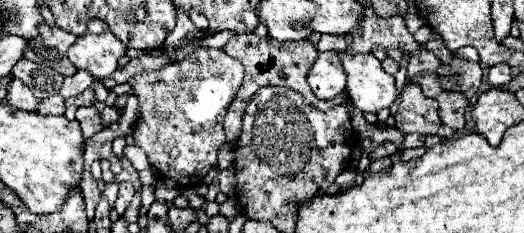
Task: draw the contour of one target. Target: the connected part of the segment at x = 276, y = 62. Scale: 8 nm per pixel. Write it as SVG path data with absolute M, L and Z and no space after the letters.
M249 32L249 34L239 34L239 36L233 36L225 48L223 48L229 56L237 58L243 68L245 68L245 80L241 84L241 90L239 94L235 96L233 104L229 106L227 114L225 114L225 136L227 136L227 142L229 144L235 144L237 138L241 136L241 118L243 118L243 112L251 100L251 96L257 92L257 88L265 86L265 84L273 84L273 86L283 86L283 88L291 88L295 92L299 92L303 96L303 100L307 100L309 106L317 108L319 112L327 112L331 110L333 106L341 104L345 98L343 96L337 96L333 100L317 100L317 96L313 96L313 90L309 88L309 82L307 82L307 74L309 74L309 68L313 66L313 60L317 60L317 48L311 40L299 40L299 42L277 42L273 40L271 36L257 36L255 32Z

